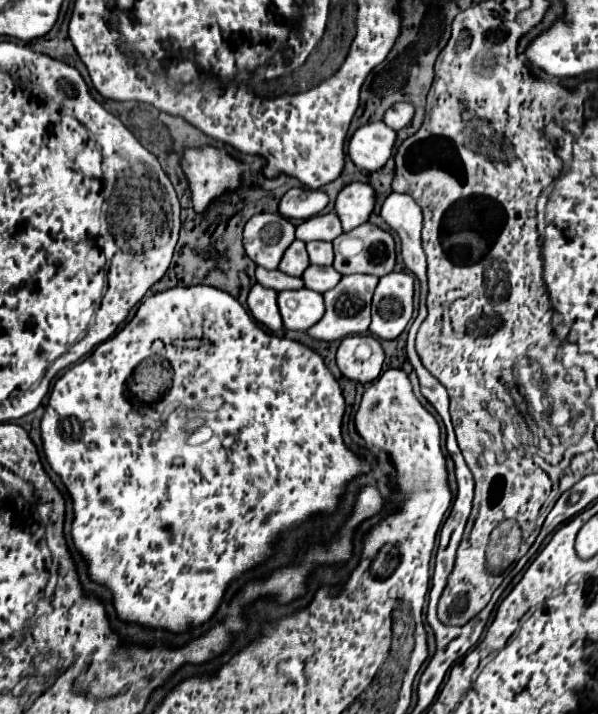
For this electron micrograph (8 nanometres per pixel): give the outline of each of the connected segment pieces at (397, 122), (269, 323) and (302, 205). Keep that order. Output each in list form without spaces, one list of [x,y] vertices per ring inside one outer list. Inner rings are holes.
[[[394,103],[394,105],[384,113],[384,119],[382,119],[382,121],[384,121],[390,129],[398,131],[398,129],[402,129],[402,127],[406,127],[406,125],[410,123],[412,115],[414,115],[414,107],[412,107],[410,103]]]
[[[256,283],[256,285],[252,285],[246,303],[248,303],[252,317],[258,323],[268,327],[270,331],[282,329],[282,317],[280,317],[278,305],[276,305],[276,291],[274,289],[266,289]]]
[[[290,189],[280,199],[278,211],[286,219],[308,219],[312,215],[318,215],[328,205],[328,195],[320,189]]]

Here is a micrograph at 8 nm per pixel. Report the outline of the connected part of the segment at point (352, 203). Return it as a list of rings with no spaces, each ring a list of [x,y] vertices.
[[[348,183],[340,189],[334,205],[342,229],[350,231],[368,221],[374,209],[374,189],[368,183]]]

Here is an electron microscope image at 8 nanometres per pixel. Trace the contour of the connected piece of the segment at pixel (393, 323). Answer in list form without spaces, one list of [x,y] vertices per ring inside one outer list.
[[[388,273],[372,297],[370,333],[378,339],[396,339],[408,325],[414,311],[414,277],[408,273]]]

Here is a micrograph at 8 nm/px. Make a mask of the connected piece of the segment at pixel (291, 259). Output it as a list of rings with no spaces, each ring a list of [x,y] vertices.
[[[294,241],[294,243],[286,249],[286,253],[284,253],[278,269],[280,269],[282,273],[300,277],[308,265],[310,265],[310,261],[308,261],[308,253],[306,253],[306,245],[304,245],[302,241]]]

